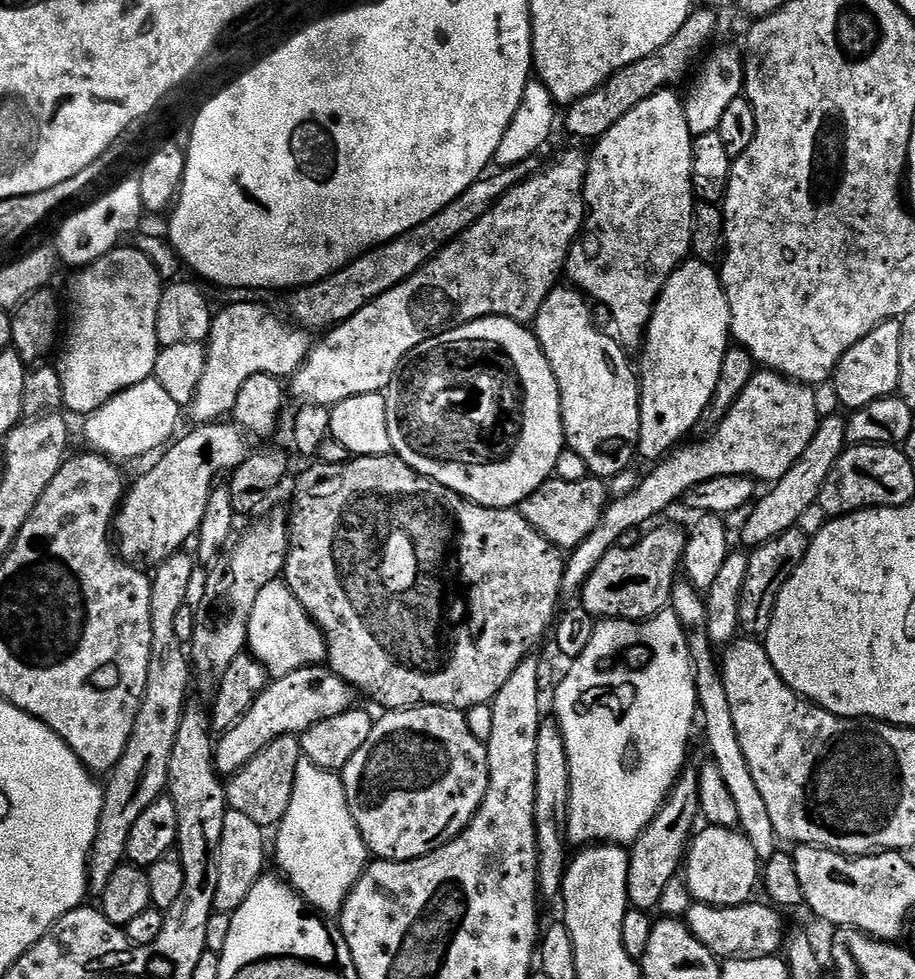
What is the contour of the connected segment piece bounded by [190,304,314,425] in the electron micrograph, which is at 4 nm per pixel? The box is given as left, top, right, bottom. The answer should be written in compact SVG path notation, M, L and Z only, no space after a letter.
M232 304L229 308L222 309L221 312L219 309L213 315L212 329L206 341L208 349L206 370L202 370L202 382L198 382L198 390L190 405L190 411L192 411L197 425L223 421L227 417L224 415L227 412L229 415L235 409L242 386L246 386L246 382L250 378L254 378L254 374L291 378L304 365L312 350L313 337L308 337L311 335L307 331L301 330L291 323L288 324L283 324L274 313L267 312L260 304Z

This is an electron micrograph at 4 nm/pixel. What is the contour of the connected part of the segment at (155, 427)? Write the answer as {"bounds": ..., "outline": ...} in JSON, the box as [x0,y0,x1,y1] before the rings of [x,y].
{"bounds":[83,376,182,462],"outline":[[[154,376],[144,379],[138,386],[128,387],[126,391],[119,392],[110,402],[104,403],[98,410],[85,417],[83,424],[84,434],[89,443],[87,445],[101,455],[118,462],[146,456],[160,447],[163,449],[175,437],[174,432],[178,426],[180,412],[182,412],[182,406],[170,397]]]}

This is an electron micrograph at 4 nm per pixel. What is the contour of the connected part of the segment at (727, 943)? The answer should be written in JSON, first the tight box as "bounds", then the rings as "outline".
{"bounds":[686,902,786,961],"outline":[[[749,902],[723,908],[709,904],[689,903],[686,913],[688,929],[721,961],[749,960],[777,955],[786,943],[784,920],[771,903]]]}

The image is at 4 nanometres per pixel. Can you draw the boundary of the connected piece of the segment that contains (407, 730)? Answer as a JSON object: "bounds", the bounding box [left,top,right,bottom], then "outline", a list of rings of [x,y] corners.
{"bounds":[342,704,488,860],"outline":[[[425,704],[418,708],[388,710],[383,715],[381,720],[379,717],[373,723],[370,738],[362,742],[362,750],[358,750],[358,754],[354,754],[354,758],[350,758],[350,762],[342,770],[346,802],[373,857],[381,860],[417,860],[450,843],[471,822],[476,811],[482,806],[482,798],[488,789],[488,750],[485,741],[474,738],[474,734],[470,734],[467,715],[459,708],[439,708],[433,704]]]}

